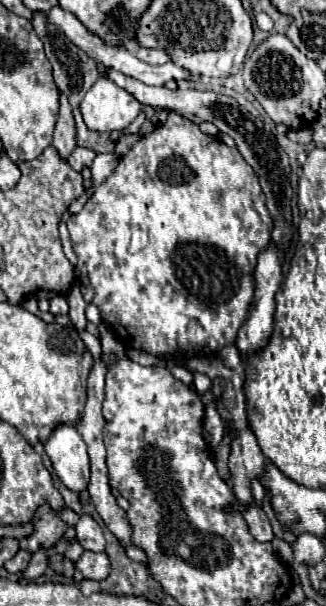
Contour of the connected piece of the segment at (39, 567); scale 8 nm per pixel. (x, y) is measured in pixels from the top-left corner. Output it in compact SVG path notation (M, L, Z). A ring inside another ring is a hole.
M39 550L39 552L33 554L29 566L23 572L23 578L35 580L35 578L39 578L45 572L45 568L47 568L47 552L45 550Z

